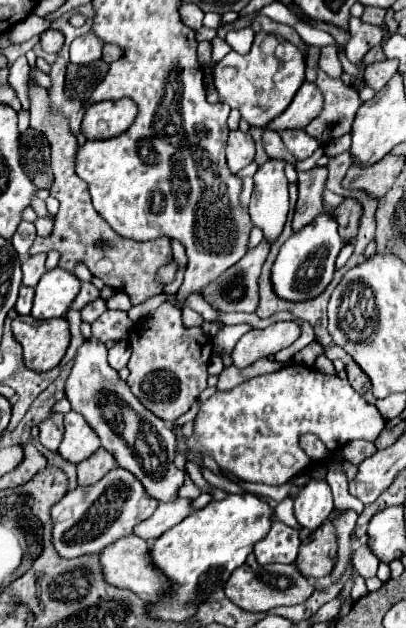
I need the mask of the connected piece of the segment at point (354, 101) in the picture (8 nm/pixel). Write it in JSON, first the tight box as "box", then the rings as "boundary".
{"box":[305,46,362,145],"boundary":[[[309,46],[306,65],[316,73],[316,85],[324,95],[324,109],[305,129],[309,135],[314,135],[320,145],[328,145],[332,139],[342,137],[352,129],[356,111],[360,109],[362,101],[358,93],[350,87],[344,85],[342,79],[330,79],[320,67],[318,67],[318,46]]]}

